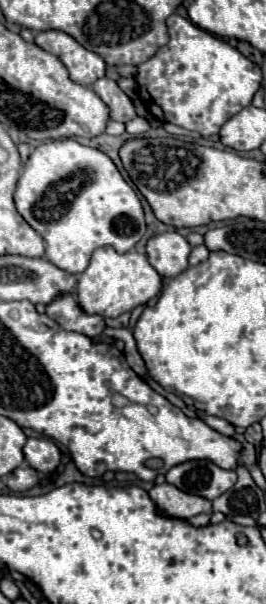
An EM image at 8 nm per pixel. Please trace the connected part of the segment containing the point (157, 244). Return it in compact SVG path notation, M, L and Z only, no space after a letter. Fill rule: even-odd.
M163 232L147 240L147 258L149 264L163 276L163 278L175 278L181 274L189 264L191 246L185 236L179 232Z

